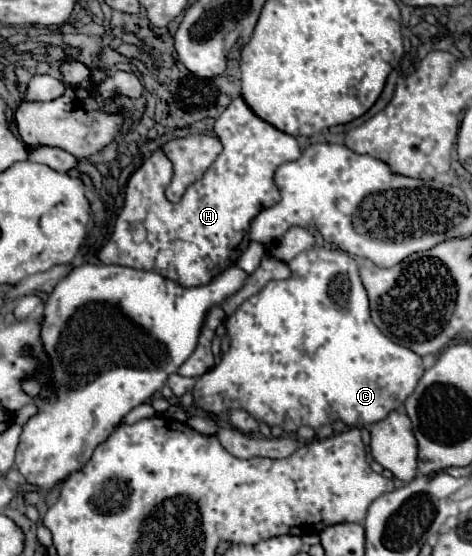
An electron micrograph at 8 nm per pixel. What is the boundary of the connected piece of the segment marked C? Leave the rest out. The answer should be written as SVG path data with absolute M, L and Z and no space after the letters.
M313 247L299 253L287 265L291 269L289 279L269 281L227 317L225 327L231 347L219 365L197 377L191 391L195 407L219 417L227 417L233 409L243 409L259 423L277 425L285 433L295 433L303 425L319 429L337 419L351 427L365 427L385 419L389 411L399 409L407 395L415 391L425 371L421 357L393 343L375 327L369 317L369 299L357 263L345 251Z

